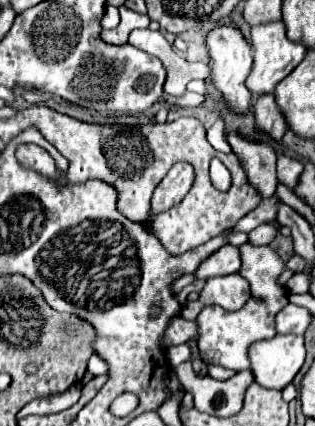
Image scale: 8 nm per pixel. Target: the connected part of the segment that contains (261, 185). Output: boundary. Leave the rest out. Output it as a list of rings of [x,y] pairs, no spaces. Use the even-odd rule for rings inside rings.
[[[230,134],[228,144],[232,146],[232,152],[238,156],[246,172],[246,178],[256,188],[256,192],[262,198],[274,198],[278,186],[274,150],[264,144],[248,142],[238,134]]]

